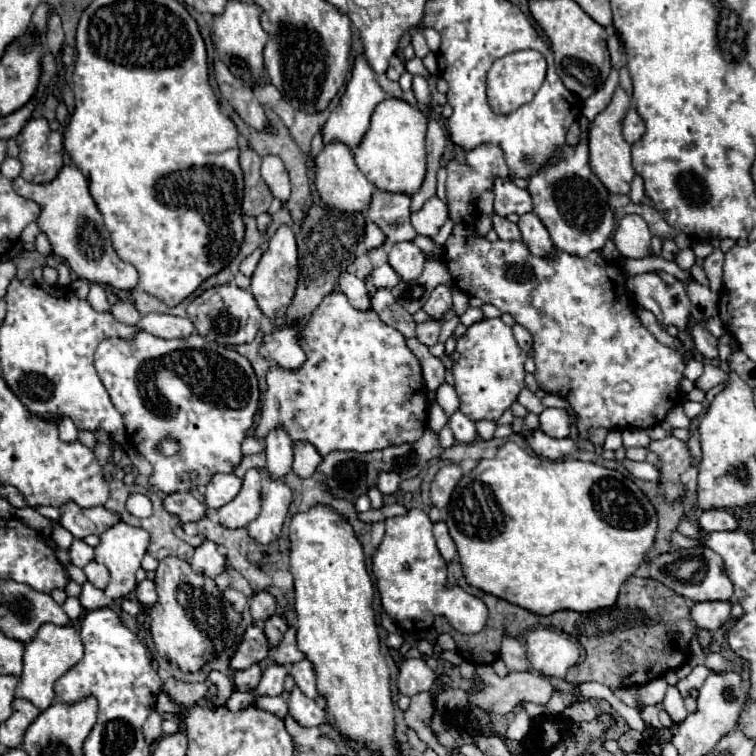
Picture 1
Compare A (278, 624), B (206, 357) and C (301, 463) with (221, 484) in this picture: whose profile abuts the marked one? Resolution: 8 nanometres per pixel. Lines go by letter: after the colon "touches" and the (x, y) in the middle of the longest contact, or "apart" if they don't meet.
A: apart
B: touches (218, 472)
C: apart

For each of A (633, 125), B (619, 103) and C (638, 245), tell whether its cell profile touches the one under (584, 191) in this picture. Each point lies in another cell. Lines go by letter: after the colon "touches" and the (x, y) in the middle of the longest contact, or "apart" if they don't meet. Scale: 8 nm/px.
A: apart
B: touches (591, 167)
C: touches (614, 229)

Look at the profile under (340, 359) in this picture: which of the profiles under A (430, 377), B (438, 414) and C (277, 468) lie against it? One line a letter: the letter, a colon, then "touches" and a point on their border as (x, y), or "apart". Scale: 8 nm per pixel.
A: touches (419, 362)
B: touches (426, 415)
C: touches (282, 427)

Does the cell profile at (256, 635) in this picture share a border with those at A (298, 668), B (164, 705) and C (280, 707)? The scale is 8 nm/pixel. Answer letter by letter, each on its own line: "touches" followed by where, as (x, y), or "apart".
A: apart
B: apart
C: apart

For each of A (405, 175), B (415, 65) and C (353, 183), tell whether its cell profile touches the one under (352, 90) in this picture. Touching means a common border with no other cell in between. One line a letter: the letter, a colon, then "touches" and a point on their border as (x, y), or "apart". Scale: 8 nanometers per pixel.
A: touches (369, 122)
B: apart
C: touches (340, 141)

